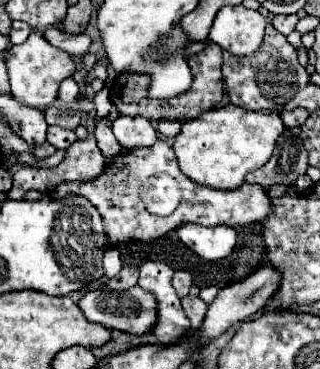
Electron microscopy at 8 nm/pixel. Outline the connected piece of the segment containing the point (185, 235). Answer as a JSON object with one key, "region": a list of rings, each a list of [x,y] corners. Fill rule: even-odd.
{"region":[[[183,224],[177,234],[179,240],[203,260],[221,260],[229,256],[237,242],[237,234],[229,226],[207,228],[199,224]]]}

